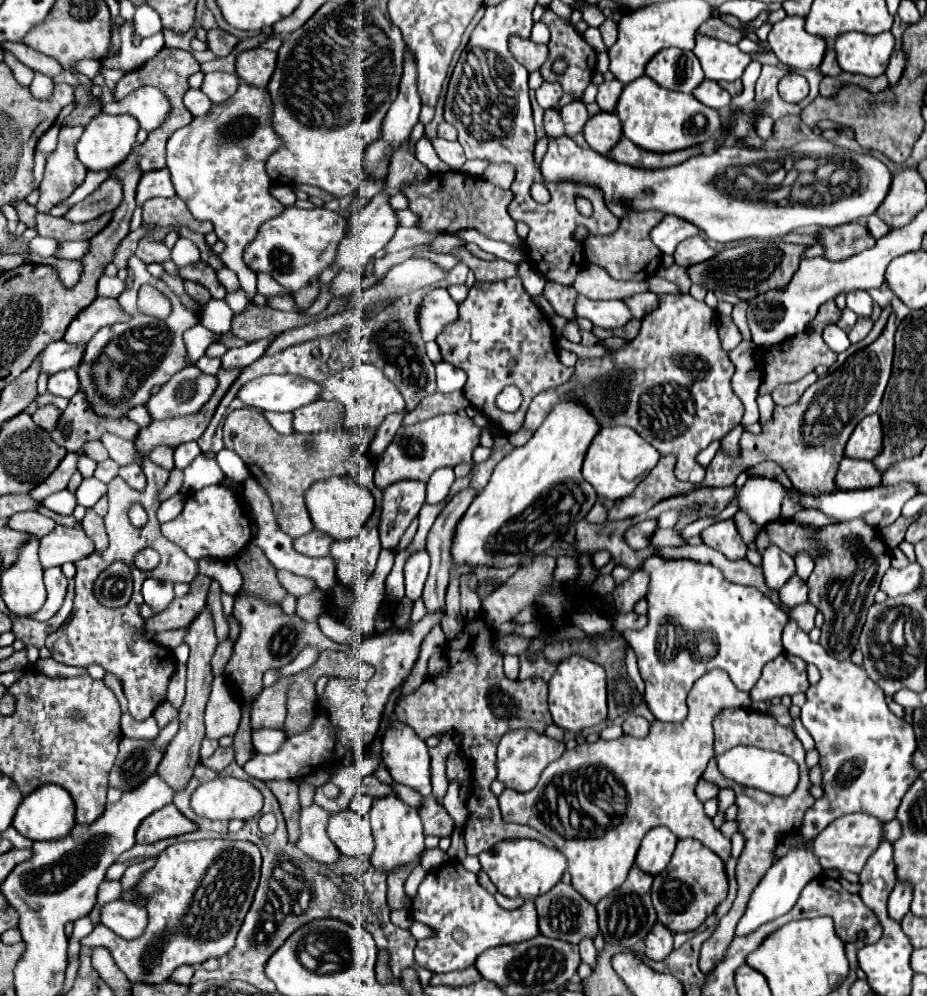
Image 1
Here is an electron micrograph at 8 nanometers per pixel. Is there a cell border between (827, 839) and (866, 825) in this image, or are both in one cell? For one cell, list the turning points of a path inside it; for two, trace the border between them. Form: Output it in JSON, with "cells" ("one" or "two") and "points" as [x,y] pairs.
{"cells":"one","points":[[835,839]]}

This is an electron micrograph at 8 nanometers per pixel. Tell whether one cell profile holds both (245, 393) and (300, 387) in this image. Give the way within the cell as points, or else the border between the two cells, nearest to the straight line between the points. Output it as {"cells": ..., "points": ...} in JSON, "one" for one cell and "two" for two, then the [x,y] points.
{"cells":"one","points":[[273,390]]}

